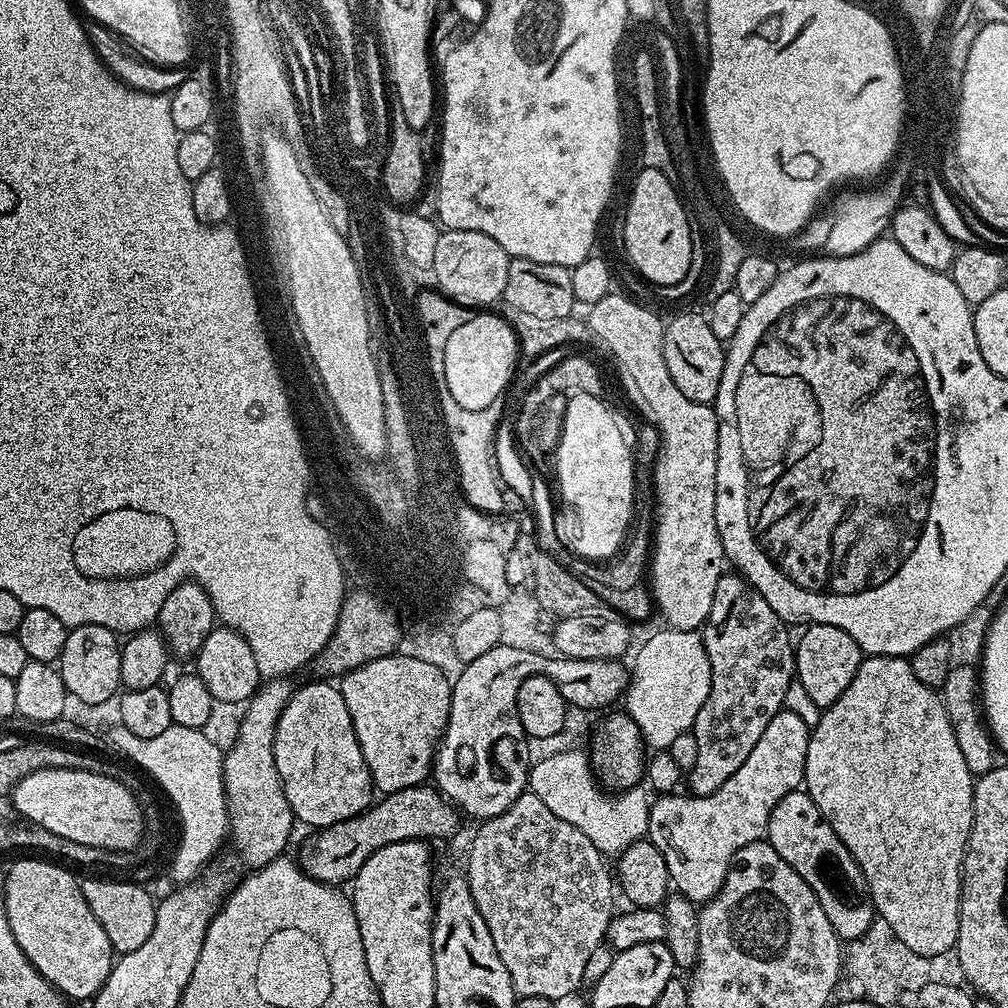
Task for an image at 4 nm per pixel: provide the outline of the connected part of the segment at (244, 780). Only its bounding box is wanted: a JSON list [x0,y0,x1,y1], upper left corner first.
[224,678,294,870]

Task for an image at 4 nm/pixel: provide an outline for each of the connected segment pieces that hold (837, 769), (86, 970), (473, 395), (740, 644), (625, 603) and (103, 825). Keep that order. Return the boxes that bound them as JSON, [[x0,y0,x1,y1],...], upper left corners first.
[[803,656,974,956],[2,860,114,1002],[445,314,518,410],[686,574,796,796],[567,422,660,622],[10,770,144,852]]

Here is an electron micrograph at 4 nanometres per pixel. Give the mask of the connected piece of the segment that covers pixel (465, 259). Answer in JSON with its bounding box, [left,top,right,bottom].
[433,230,510,310]

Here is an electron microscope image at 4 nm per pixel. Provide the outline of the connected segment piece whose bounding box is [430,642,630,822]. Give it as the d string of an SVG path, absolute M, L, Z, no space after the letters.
M510 642L495 644L490 650L486 650L486 654L482 654L482 658L474 658L473 660L467 661L467 663L463 665L464 669L462 669L457 676L454 676L454 679L452 680L452 701L450 702L448 725L444 731L444 739L437 751L430 773L431 779L433 781L436 779L436 781L434 781L436 791L439 792L440 795L445 796L445 798L447 798L453 806L463 813L465 817L473 816L473 818L476 819L476 822L483 822L490 818L494 818L498 814L502 814L528 788L528 770L532 760L528 750L530 740L529 737L526 736L525 731L522 730L521 719L518 718L518 686L522 686L522 682L526 682L526 678L530 678L531 676L545 676L556 683L558 690L562 694L562 698L571 702L575 707L577 704L580 708L604 708L607 704L614 703L615 700L617 703L617 701L619 701L628 690L630 672L625 665L624 668L622 665L623 663L621 663L620 660L569 660L567 658L559 658L557 655L544 656L542 653L531 653L530 650L520 650Z

